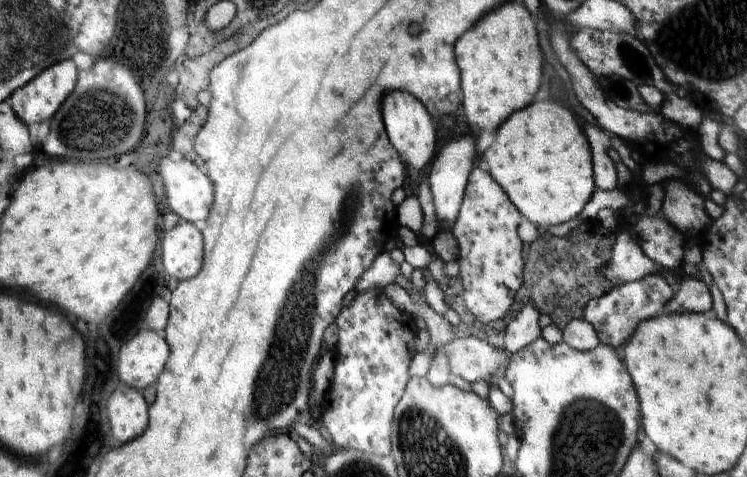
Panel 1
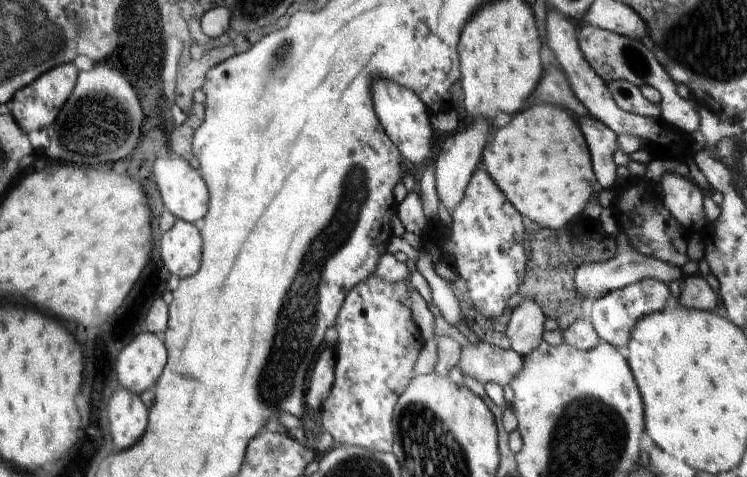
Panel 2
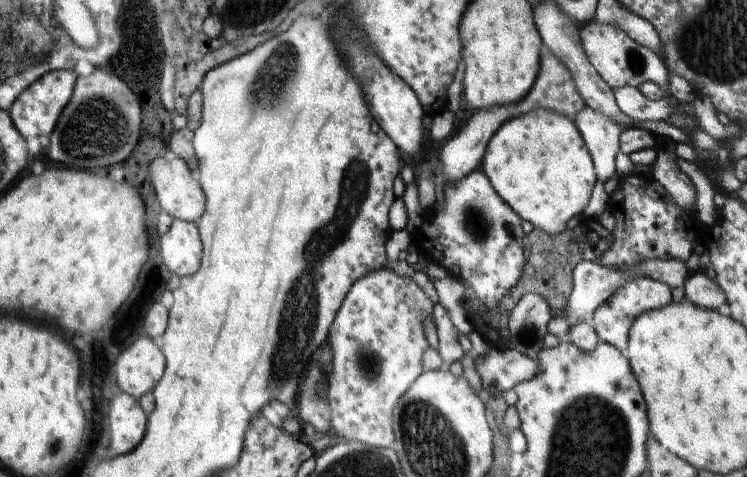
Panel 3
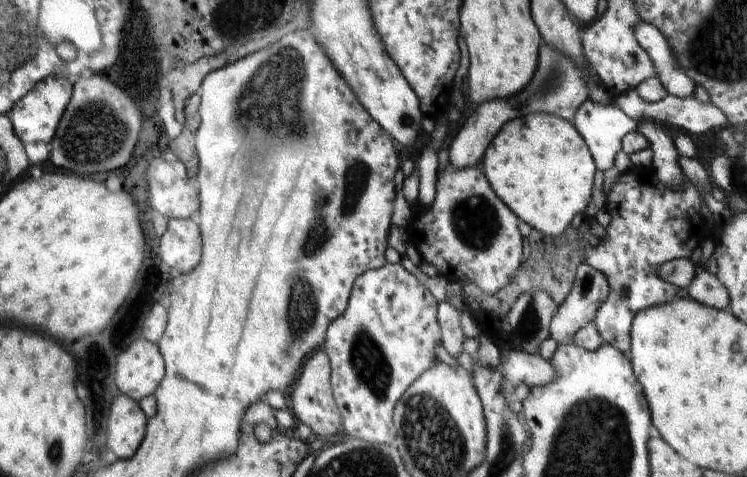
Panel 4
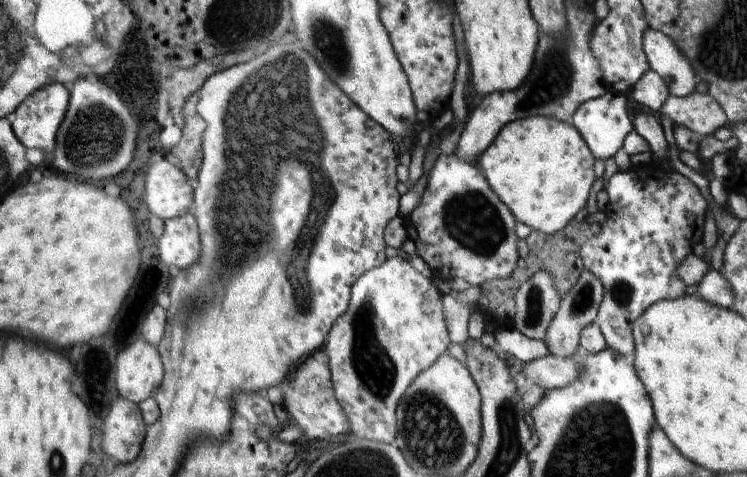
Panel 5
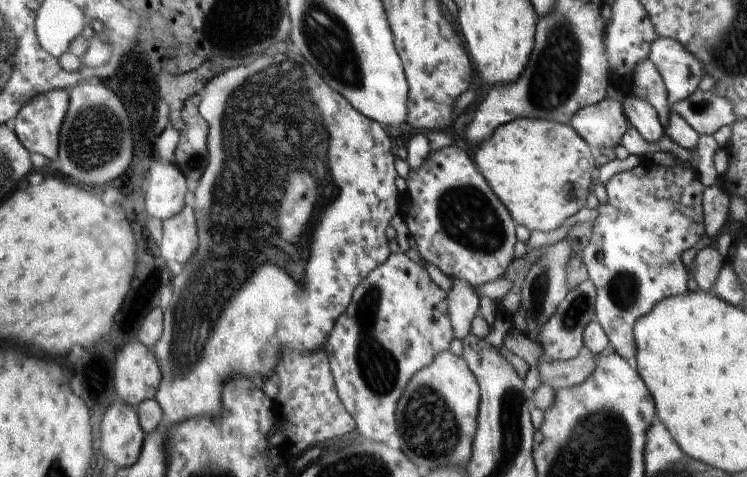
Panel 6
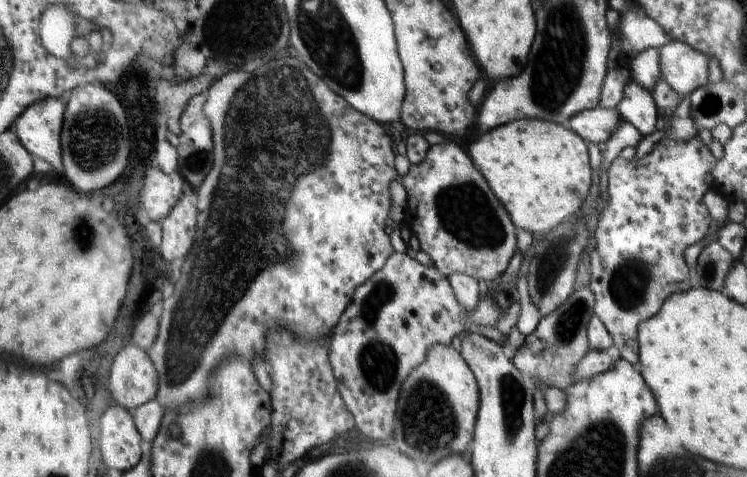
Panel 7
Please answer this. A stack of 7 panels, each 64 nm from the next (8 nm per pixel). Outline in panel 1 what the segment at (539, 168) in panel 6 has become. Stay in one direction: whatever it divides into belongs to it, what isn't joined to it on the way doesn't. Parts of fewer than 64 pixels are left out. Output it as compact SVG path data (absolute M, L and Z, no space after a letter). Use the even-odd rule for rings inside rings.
M540 100L530 104L530 108L522 108L514 112L496 134L494 144L484 152L485 162L491 177L510 197L520 214L543 228L564 224L578 216L588 204L596 189L593 171L593 156L588 137L582 126L578 125L574 112L564 108L552 100Z

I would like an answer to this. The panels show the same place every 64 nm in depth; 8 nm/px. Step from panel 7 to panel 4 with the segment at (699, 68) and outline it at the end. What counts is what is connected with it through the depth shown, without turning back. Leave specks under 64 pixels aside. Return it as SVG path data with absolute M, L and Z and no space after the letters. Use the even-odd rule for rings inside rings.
M642 20L633 26L633 34L642 49L648 52L659 75L657 78L667 93L677 98L694 96L695 83L677 66L662 34Z

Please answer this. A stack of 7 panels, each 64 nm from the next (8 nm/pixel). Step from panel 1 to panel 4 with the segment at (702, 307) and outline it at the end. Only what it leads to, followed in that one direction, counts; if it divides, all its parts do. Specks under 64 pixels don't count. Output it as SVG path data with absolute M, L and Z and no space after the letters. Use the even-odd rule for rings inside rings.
M708 271L695 274L692 283L687 287L688 295L691 300L700 302L710 308L718 308L724 312L730 312L730 298L726 288L718 281L716 275Z

